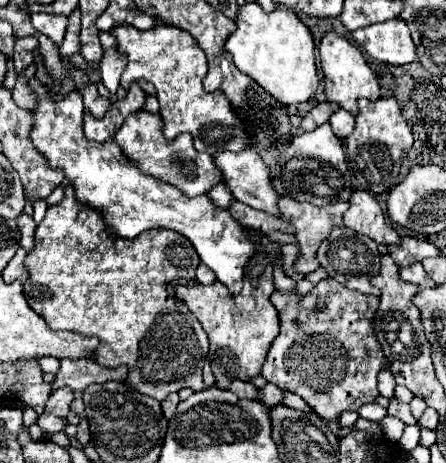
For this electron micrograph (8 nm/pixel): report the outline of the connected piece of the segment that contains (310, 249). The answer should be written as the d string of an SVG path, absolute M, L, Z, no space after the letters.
M293 198L279 200L281 218L297 228L301 258L293 266L299 274L309 274L319 268L317 250L335 226L343 226L343 212L349 202L335 202L329 206L315 206L311 202L297 202Z

